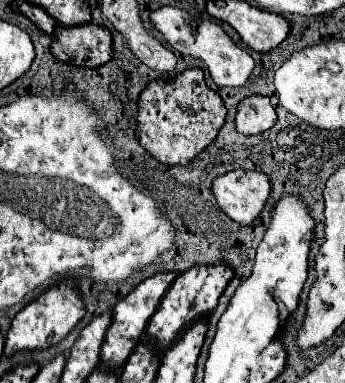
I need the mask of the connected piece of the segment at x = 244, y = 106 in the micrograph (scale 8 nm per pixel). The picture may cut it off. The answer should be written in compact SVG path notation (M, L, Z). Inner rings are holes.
M251 95L245 97L237 105L235 115L235 127L243 135L257 135L267 129L271 129L277 121L277 113L273 105L269 103L269 97L263 95Z

